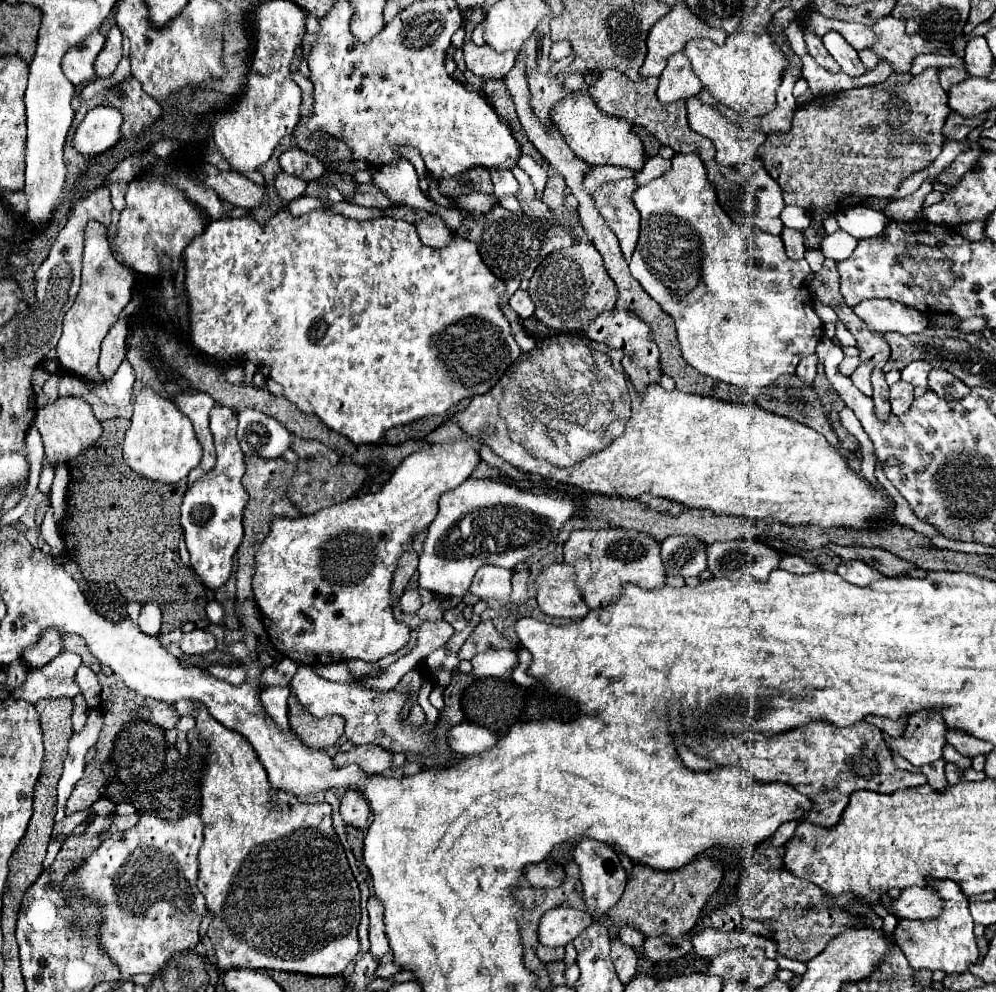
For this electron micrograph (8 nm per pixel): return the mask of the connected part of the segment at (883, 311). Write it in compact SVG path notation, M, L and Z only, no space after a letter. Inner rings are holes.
M863 300L855 308L855 314L867 322L867 326L877 332L899 332L899 334L915 334L927 328L927 318L901 302L891 300Z

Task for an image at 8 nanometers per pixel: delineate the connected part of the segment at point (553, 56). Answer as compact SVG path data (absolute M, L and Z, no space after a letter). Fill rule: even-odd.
M559 42L555 43L550 52L550 59L552 61L559 61L571 53L571 46L569 42ZM561 45L561 46L559 46Z

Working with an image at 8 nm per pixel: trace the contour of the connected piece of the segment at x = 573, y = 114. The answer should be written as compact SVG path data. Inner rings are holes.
M571 92L563 100L559 100L551 110L551 122L557 126L567 146L575 152L577 158L585 160L591 166L625 166L633 170L641 170L645 164L645 152L641 140L633 134L631 124L621 118L613 118L603 114L589 94Z

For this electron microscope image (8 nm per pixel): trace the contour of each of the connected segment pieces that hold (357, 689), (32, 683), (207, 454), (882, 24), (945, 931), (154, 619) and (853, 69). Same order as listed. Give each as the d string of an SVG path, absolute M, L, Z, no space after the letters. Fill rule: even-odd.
M299 666L295 676L289 682L301 706L305 706L315 718L327 714L337 714L345 720L345 734L353 744L381 744L385 750L397 754L427 754L433 750L433 728L421 730L417 726L405 726L399 718L403 708L403 692L375 692L367 690L361 684L341 684L331 682L315 674L311 666Z
M63 650L55 660L51 660L43 668L29 670L27 680L21 686L17 688L3 686L3 690L31 704L35 704L41 698L61 698L61 696L73 698L81 692L75 682L75 672L79 666L81 656Z
M183 392L183 394L177 394L173 402L185 416L191 418L195 434L197 434L197 440L203 446L203 460L189 474L189 484L193 484L197 478L207 474L215 466L213 436L209 432L209 410L215 406L215 400L205 392Z
M893 16L879 18L873 24L873 30L879 36L879 42L871 50L875 50L881 56L881 60L889 60L893 64L895 72L907 74L911 60L923 52L953 54L941 42L923 40L919 34L915 34L915 36L907 34L905 32L905 20L897 20Z
M931 880L931 888L943 900L943 914L931 920L902 919L895 926L891 936L895 938L895 944L905 954L911 968L915 970L925 968L931 972L943 970L945 974L963 974L979 958L967 896L951 880Z
M155 602L151 604L145 604L143 610L141 610L141 616L137 620L139 628L143 634L149 634L149 636L157 636L159 634L159 628L161 628L161 610Z
M827 32L823 36L823 44L827 48L827 52L835 58L835 62L841 66L841 70L851 76L851 78L857 78L857 76L863 76L865 74L865 66L863 62L859 60L855 48L851 48L845 38L837 32Z

